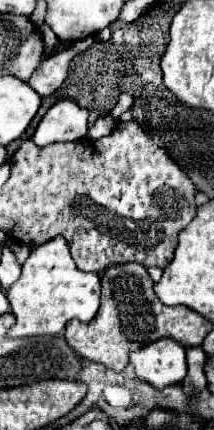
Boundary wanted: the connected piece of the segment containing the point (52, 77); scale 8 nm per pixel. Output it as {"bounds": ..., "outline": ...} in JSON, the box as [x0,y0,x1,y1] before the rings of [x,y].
{"bounds":[28,37,94,97],"outline":[[[86,37],[86,39],[78,41],[78,43],[72,43],[70,49],[46,57],[46,59],[40,63],[40,67],[32,73],[32,77],[28,79],[28,85],[30,85],[40,97],[52,95],[56,89],[60,89],[60,85],[62,85],[64,79],[68,77],[70,61],[82,51],[80,47],[90,47],[92,43],[94,43],[94,37]]]}

